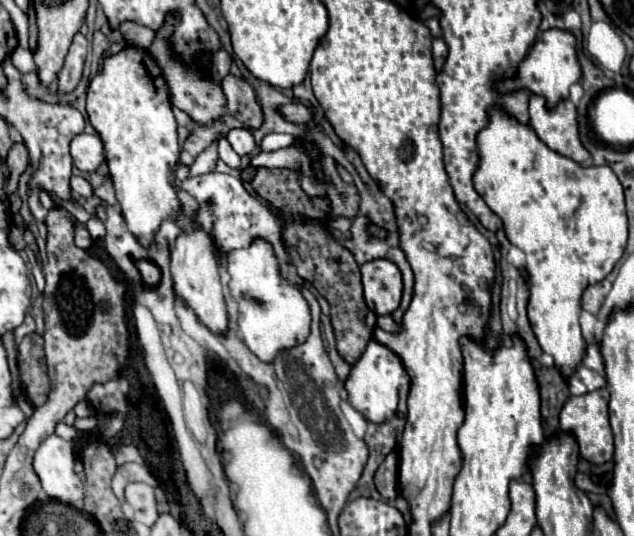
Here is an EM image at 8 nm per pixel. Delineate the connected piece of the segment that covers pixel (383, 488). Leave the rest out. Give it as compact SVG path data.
M392 451L384 463L378 467L376 475L374 475L374 483L376 483L376 489L382 497L386 499L394 499L396 493L398 493L398 487L396 487L396 471L398 471L398 461L396 461L396 451Z

